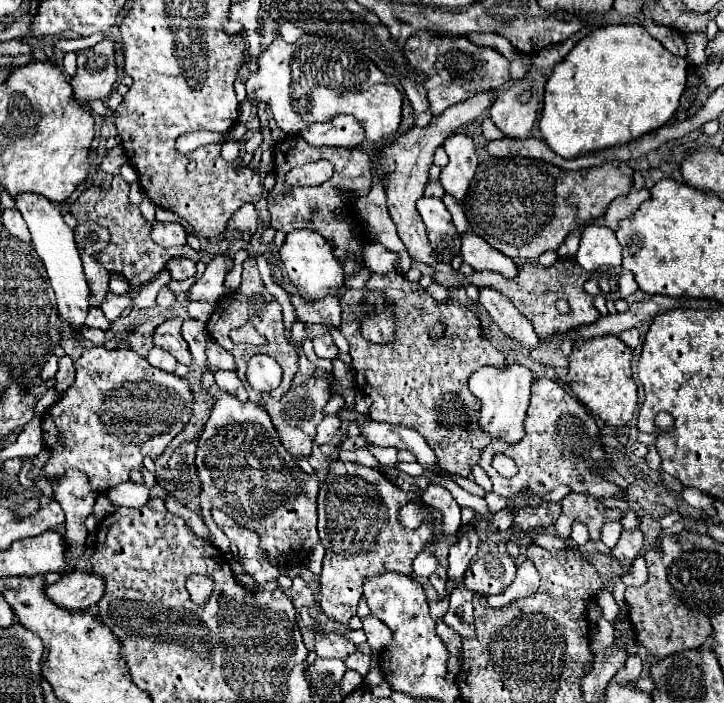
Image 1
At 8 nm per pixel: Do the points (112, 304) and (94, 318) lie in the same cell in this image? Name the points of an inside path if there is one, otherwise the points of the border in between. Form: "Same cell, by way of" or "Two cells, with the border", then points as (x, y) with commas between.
Two cells, with the border (100, 307), (102, 309), (102, 312), (104, 312), (104, 314), (106, 315), (106, 318), (108, 318), (108, 320), (111, 323)

